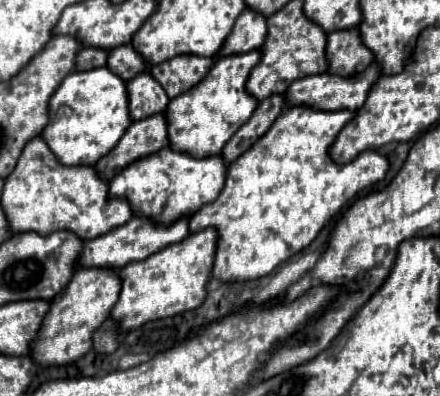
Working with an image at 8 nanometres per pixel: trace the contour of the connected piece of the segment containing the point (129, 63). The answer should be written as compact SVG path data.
M123 44L113 48L109 52L107 64L109 68L113 68L113 72L117 72L117 76L125 76L125 80L131 80L141 72L147 72L147 62L133 44Z

